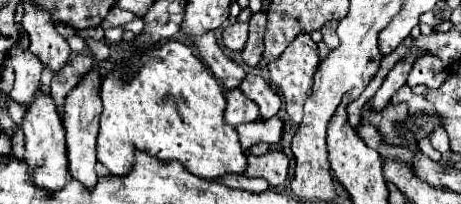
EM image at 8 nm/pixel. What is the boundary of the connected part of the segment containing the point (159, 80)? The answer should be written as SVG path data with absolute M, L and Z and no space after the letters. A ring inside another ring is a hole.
M168 40L144 52L140 60L142 66L134 76L124 78L120 66L114 66L104 76L98 162L112 174L122 176L134 162L134 150L142 150L162 162L178 160L188 172L206 180L228 172L242 174L246 156L242 154L236 130L224 122L226 100L222 88L192 48Z

